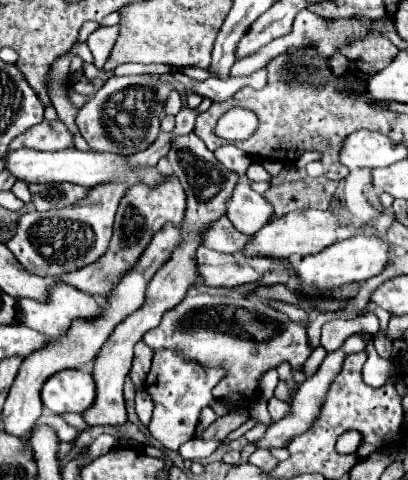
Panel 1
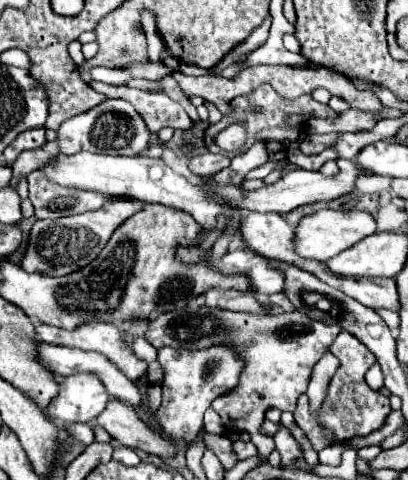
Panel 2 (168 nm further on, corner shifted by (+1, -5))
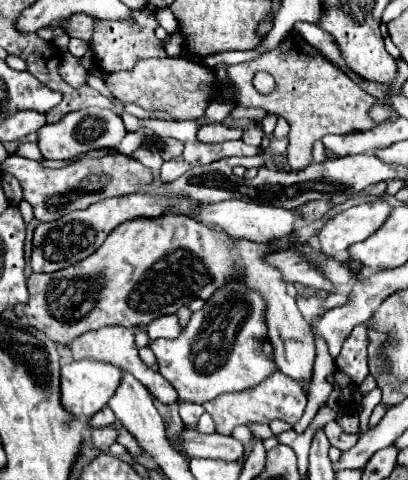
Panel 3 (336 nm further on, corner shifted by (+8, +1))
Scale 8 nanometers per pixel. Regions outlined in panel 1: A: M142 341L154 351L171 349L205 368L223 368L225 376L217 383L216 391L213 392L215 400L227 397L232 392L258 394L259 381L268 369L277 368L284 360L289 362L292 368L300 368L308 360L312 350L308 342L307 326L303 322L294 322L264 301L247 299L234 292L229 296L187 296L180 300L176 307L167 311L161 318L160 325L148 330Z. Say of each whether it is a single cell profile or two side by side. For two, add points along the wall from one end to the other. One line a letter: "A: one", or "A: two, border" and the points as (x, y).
A: one

